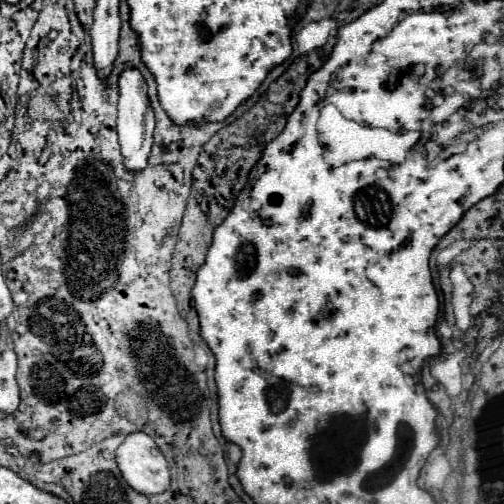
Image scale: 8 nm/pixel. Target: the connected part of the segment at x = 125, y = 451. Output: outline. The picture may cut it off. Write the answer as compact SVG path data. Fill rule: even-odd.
M135 432L117 448L117 464L135 492L155 496L169 488L169 464L151 436Z

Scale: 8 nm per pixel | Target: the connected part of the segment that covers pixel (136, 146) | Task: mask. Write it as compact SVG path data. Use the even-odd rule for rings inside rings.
M125 70L119 76L119 116L117 116L117 134L119 134L119 146L123 154L123 164L129 172L137 174L147 166L147 158L153 146L153 128L155 118L153 110L147 98L147 84L139 70Z

